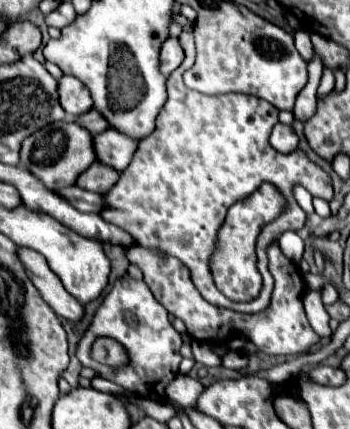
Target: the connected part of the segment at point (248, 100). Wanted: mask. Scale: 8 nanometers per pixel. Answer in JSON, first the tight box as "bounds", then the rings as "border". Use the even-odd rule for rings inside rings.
{"bounds":[101,30,333,312],"border":[[[183,30],[179,42],[185,60],[167,80],[167,102],[157,116],[157,130],[139,142],[131,164],[107,192],[107,210],[103,210],[101,216],[127,230],[139,246],[179,258],[191,270],[195,286],[207,302],[235,312],[261,312],[267,308],[273,290],[273,280],[267,270],[267,248],[283,232],[301,230],[307,220],[293,196],[293,188],[303,186],[313,196],[329,202],[333,198],[331,176],[301,148],[281,154],[271,146],[269,136],[279,120],[279,110],[267,100],[233,92],[209,96],[187,88],[183,84],[183,72],[193,66],[193,34]],[[261,182],[273,182],[285,194],[289,216],[279,216],[261,230],[257,238],[257,270],[263,276],[263,288],[255,300],[243,304],[225,298],[217,290],[209,264],[217,250],[217,234],[229,206],[255,192]]]}

